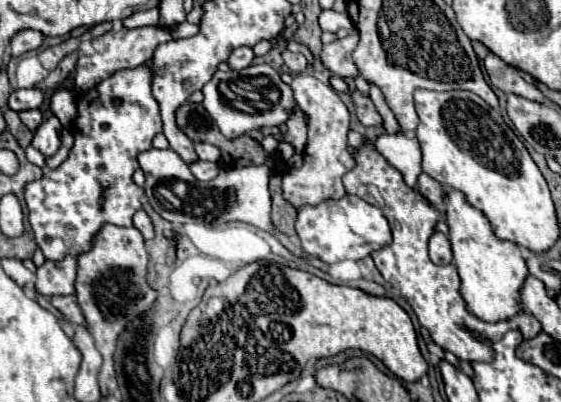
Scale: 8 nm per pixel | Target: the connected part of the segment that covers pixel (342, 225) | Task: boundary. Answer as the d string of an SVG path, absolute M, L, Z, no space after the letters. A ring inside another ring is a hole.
M343 195L341 199L327 199L319 205L299 207L295 231L303 251L319 257L323 263L339 263L345 259L361 261L373 251L387 247L391 241L391 229L383 213L355 195Z

